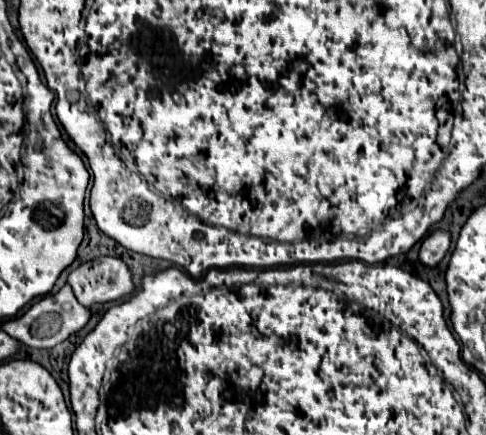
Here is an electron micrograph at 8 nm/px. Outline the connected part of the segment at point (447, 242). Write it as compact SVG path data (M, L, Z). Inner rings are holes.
M435 230L435 232L431 232L431 234L423 240L421 250L419 250L419 260L421 260L421 264L423 264L423 266L429 266L429 268L437 266L437 264L441 262L441 258L447 254L449 246L451 246L451 236L449 236L449 232L445 232L445 230Z

